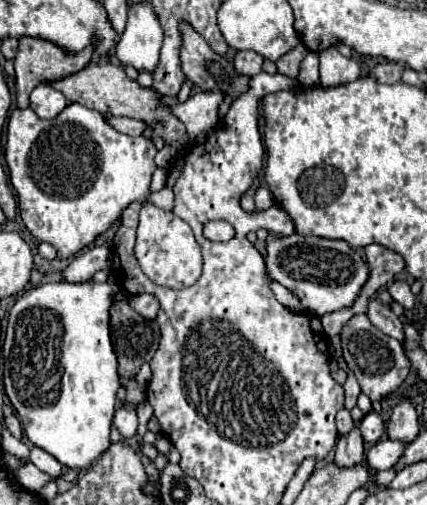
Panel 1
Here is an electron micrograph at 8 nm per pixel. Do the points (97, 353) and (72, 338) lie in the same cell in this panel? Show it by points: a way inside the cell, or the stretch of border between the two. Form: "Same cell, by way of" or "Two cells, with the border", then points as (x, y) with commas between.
Same cell, by way of (79, 355)

